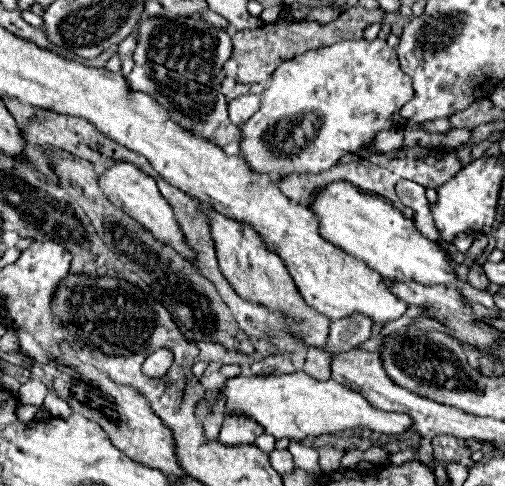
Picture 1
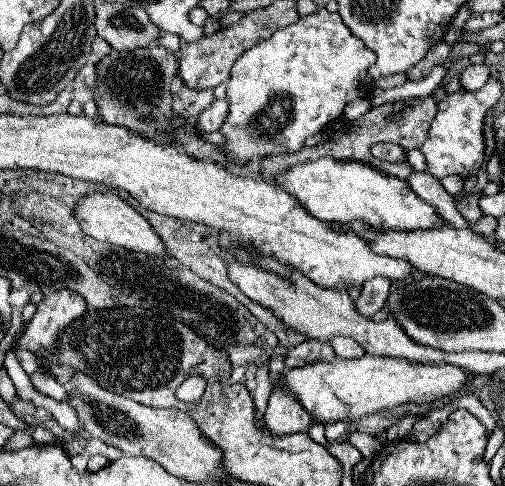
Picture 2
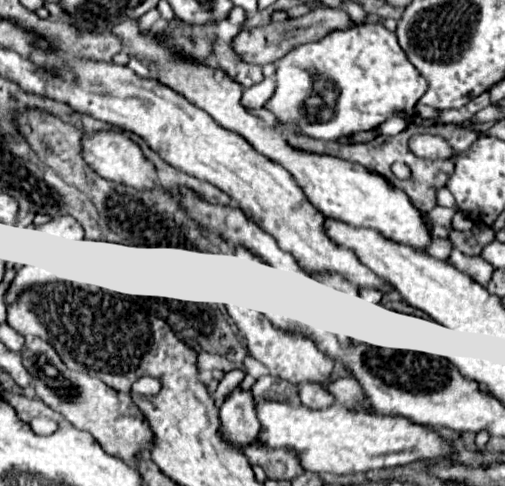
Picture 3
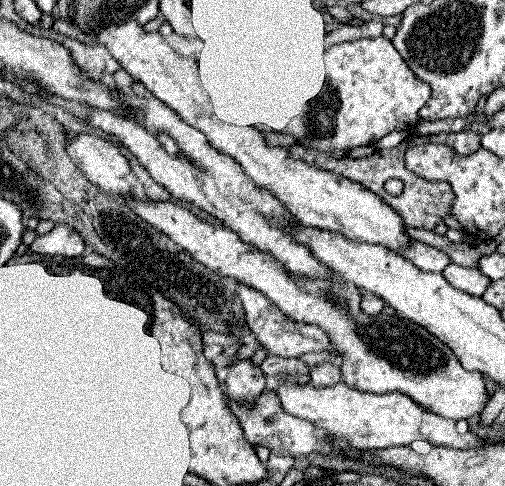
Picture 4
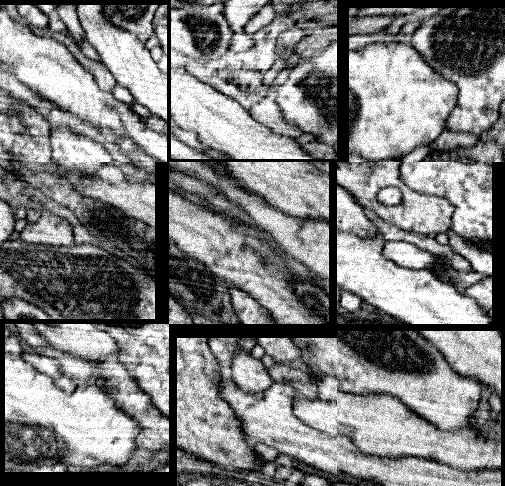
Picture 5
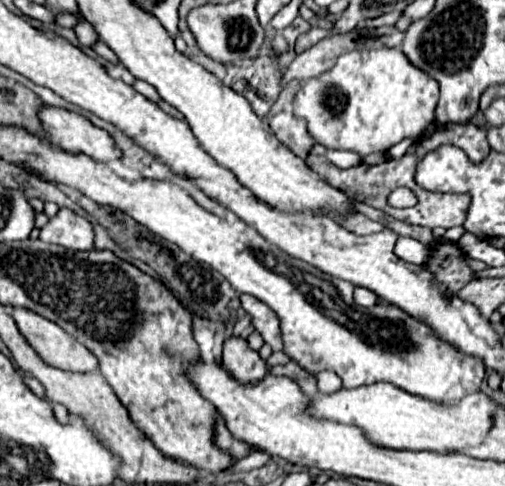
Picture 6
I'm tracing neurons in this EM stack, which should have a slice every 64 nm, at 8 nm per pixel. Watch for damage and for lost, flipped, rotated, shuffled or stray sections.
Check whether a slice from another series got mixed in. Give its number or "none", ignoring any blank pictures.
none

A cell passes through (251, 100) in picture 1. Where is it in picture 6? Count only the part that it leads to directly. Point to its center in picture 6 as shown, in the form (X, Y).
(291, 133)

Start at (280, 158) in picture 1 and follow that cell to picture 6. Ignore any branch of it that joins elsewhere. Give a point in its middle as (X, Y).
(368, 102)

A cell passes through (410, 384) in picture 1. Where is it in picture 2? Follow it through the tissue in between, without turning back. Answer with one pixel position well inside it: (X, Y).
(441, 313)

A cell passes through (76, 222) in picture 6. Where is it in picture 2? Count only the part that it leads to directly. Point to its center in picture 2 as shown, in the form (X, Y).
(58, 310)

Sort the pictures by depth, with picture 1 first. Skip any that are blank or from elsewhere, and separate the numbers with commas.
1, 2, 3, 4, 5, 6

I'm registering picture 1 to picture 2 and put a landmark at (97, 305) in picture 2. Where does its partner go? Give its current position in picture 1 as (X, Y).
(86, 262)

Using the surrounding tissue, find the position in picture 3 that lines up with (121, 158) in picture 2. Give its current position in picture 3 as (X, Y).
(152, 109)

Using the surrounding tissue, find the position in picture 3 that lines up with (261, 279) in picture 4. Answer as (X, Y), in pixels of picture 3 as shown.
(266, 256)

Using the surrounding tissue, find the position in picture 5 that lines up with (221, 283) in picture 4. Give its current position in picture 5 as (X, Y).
(211, 276)

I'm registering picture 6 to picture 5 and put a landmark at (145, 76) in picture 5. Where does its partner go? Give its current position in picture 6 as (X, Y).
(166, 66)

